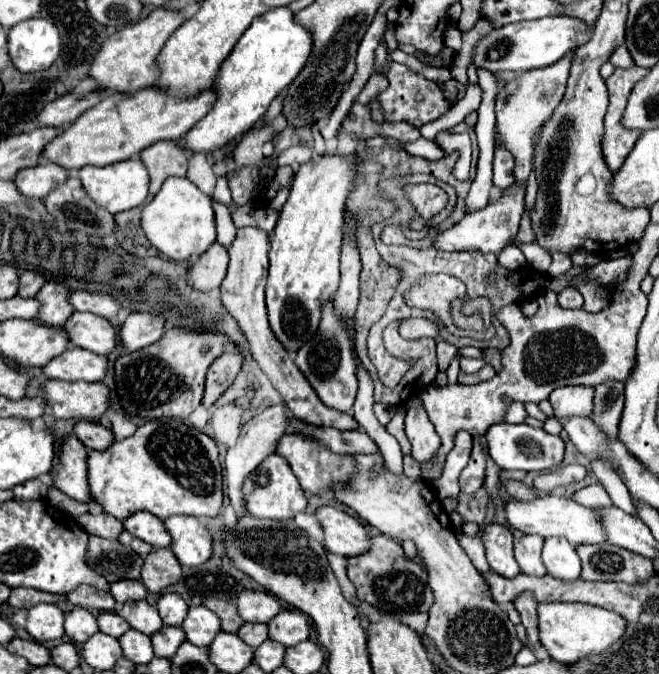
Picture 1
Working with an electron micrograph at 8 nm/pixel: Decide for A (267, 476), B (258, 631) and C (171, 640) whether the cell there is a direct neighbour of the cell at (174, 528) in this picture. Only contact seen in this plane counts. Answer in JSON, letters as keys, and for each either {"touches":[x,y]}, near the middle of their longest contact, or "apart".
{"A":"apart","B":"apart","C":"apart"}

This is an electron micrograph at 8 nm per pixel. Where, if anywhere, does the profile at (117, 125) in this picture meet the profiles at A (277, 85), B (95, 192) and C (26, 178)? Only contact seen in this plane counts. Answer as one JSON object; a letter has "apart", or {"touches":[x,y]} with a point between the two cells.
{"A":{"touches":[202,117]},"B":{"touches":[106,165]},"C":{"touches":[58,165]}}

